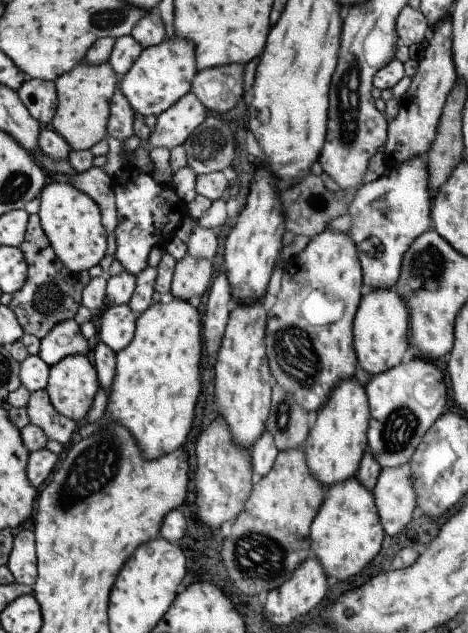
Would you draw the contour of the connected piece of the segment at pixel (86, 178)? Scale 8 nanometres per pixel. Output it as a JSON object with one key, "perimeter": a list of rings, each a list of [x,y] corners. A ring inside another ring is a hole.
{"perimeter":[[[90,167],[83,173],[74,173],[71,179],[63,174],[55,174],[56,183],[68,183],[86,194],[98,205],[102,226],[107,234],[115,230],[117,223],[113,195],[114,178],[109,177],[102,167]]]}

